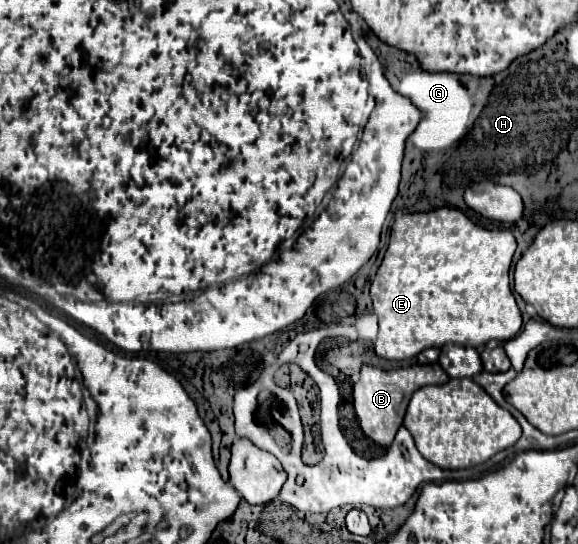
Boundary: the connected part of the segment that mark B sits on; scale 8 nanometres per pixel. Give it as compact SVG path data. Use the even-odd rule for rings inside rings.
M439 363L417 365L409 369L395 369L395 371L383 371L379 367L363 365L359 381L353 387L353 405L355 405L355 413L359 417L363 433L383 447L391 445L397 429L403 423L405 407L409 405L409 399L415 393L415 389L425 385L443 385L447 381L449 377L447 373L443 373L443 367Z

